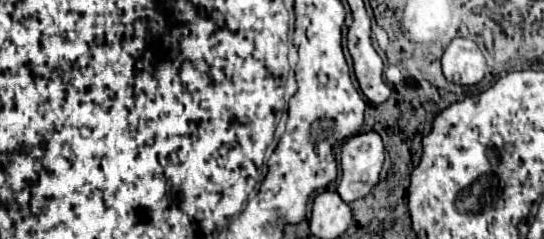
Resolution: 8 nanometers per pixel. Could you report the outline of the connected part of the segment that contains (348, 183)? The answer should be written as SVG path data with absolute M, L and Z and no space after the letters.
M368 131L350 137L342 145L342 179L336 193L344 203L352 203L366 197L378 183L378 175L384 163L384 145L378 133Z

